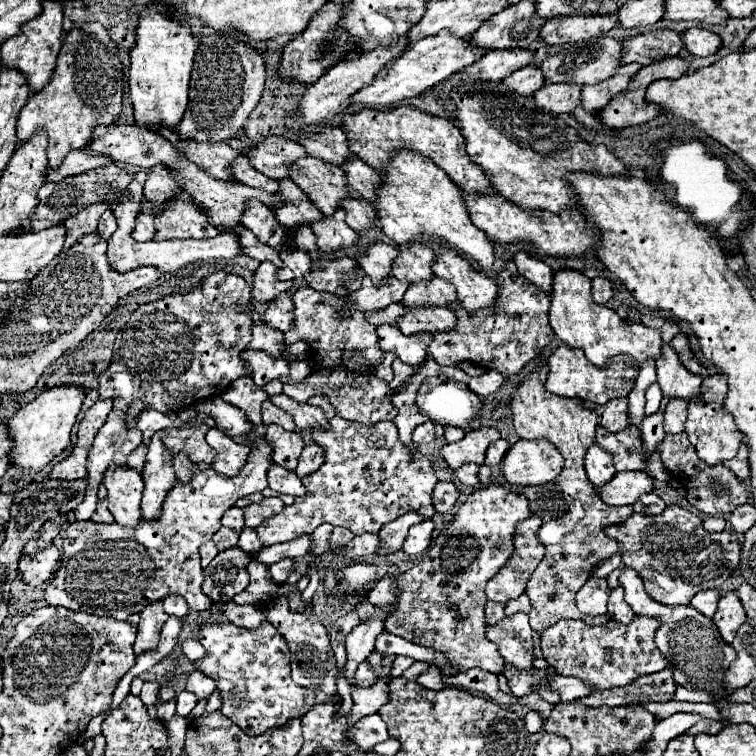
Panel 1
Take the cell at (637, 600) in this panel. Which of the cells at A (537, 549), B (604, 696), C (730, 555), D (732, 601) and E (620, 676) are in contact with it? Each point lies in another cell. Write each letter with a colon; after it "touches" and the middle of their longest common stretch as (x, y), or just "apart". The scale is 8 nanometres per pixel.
A: apart
B: touches (672, 675)
C: touches (648, 593)
D: touches (719, 633)
E: touches (655, 634)

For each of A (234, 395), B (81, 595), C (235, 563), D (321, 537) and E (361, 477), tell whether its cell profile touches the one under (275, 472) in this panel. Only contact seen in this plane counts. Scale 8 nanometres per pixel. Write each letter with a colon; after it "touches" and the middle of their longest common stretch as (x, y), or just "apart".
A: apart
B: touches (266, 476)
C: apart
D: apart
E: touches (304, 489)

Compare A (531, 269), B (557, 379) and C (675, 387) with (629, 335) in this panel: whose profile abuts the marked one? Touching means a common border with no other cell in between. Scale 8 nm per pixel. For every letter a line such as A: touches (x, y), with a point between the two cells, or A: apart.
A: touches (551, 282)
B: touches (593, 363)
C: touches (660, 351)

